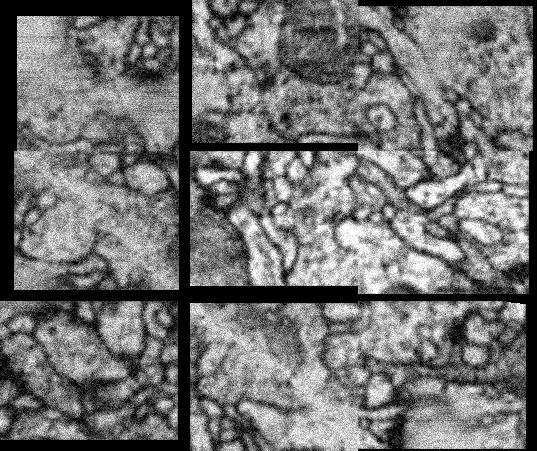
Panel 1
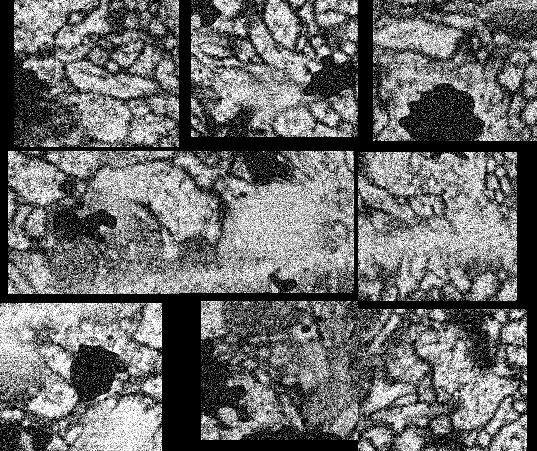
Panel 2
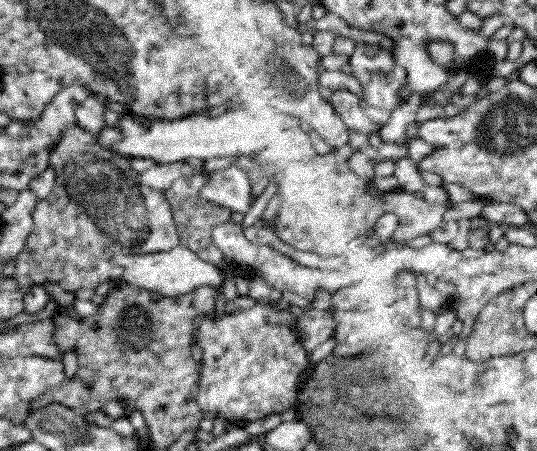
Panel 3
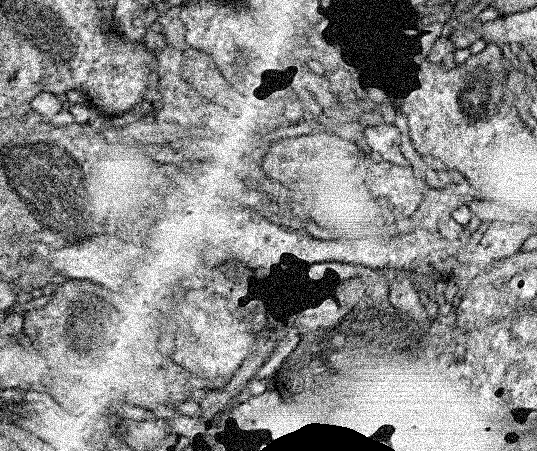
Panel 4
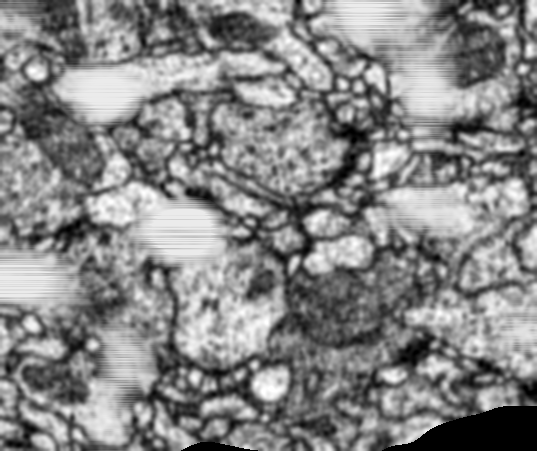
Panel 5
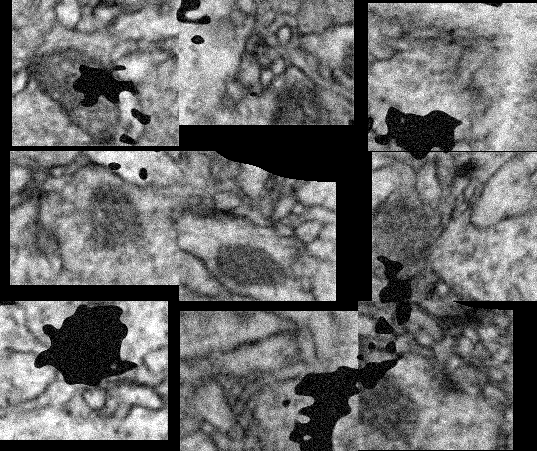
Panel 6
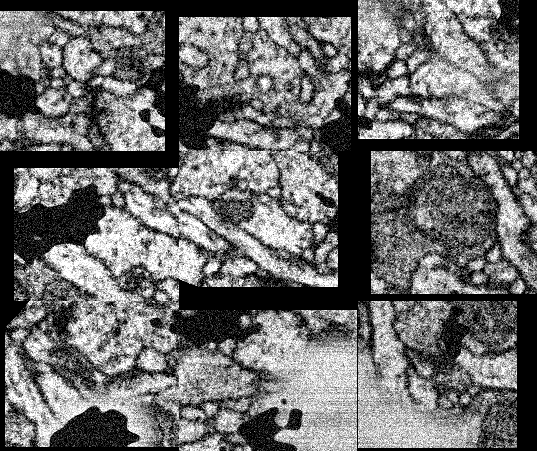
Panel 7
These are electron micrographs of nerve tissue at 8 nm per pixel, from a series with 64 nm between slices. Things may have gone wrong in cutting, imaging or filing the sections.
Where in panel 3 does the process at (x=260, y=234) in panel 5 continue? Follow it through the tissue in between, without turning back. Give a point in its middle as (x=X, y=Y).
(x=315, y=327)

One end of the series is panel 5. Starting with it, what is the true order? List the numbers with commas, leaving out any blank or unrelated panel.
5, 3, 6, 4, 7, 1, 2

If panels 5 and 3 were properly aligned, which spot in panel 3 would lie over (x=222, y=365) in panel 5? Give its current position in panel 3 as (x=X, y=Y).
(x=247, y=417)

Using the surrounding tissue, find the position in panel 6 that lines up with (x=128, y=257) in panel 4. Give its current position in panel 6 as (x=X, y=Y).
(x=147, y=155)

